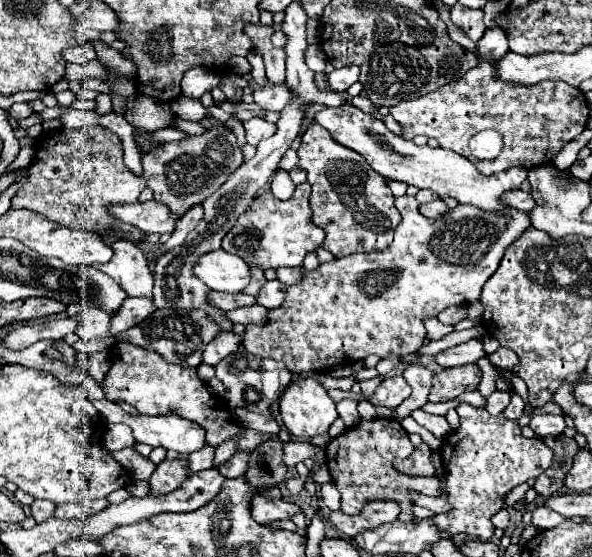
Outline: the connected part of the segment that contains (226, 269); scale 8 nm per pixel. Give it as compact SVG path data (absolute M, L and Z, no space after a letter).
M222 249L202 255L194 267L194 273L212 291L240 293L250 283L250 267L240 257Z

